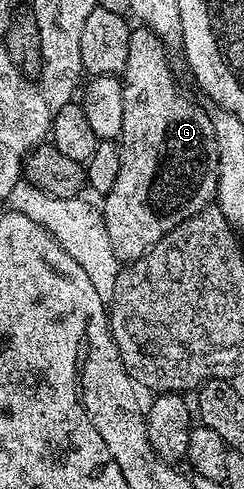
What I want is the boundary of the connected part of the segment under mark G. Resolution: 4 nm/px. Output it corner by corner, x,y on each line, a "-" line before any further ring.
137,27
129,34
129,54
123,70
123,127
119,144
121,162
115,187
104,194
103,216
111,247
118,262
139,261
163,235
191,215
203,211
217,196
217,140
212,116
204,113
177,86
166,42
148,27

